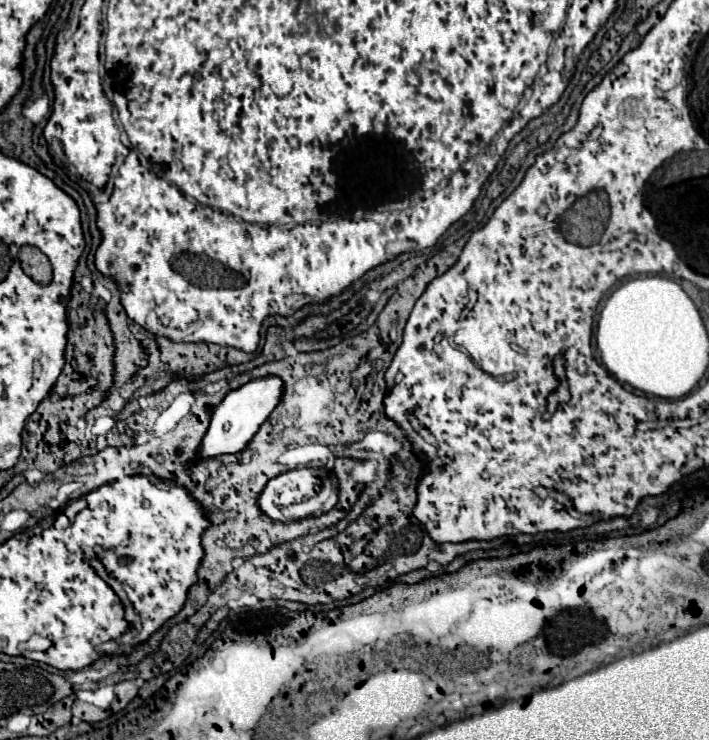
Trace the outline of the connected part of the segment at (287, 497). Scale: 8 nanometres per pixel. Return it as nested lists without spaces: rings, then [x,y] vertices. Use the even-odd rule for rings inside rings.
[[[296,468],[282,472],[268,480],[256,504],[270,520],[290,524],[292,504],[314,498],[322,488],[322,478],[314,474],[312,468]],[[285,512],[285,514],[283,514]]]

